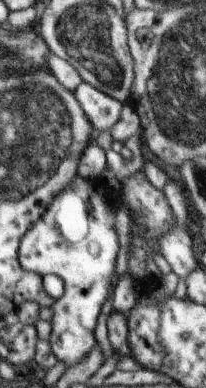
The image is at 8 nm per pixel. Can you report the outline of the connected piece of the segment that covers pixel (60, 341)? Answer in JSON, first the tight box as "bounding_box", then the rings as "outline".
{"bounding_box":[19,176,121,368],"outline":[[[82,176],[75,178],[55,196],[46,214],[21,242],[19,255],[24,268],[40,275],[54,274],[64,282],[63,296],[51,306],[53,316],[50,321],[52,326],[50,345],[57,360],[64,362],[67,368],[79,364],[95,348],[95,338],[93,338],[95,322],[97,316],[101,314],[101,306],[107,302],[113,288],[115,262],[121,246],[115,230],[117,216],[105,200],[105,192],[108,189],[105,185],[101,178],[84,179]]]}

